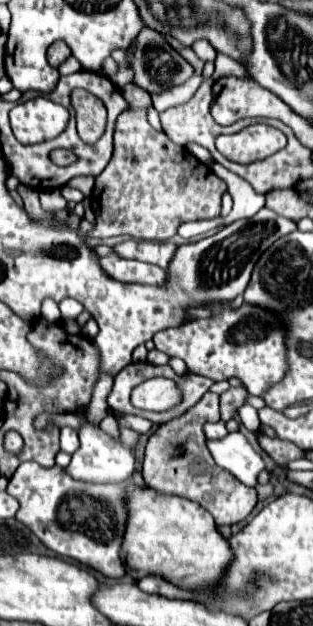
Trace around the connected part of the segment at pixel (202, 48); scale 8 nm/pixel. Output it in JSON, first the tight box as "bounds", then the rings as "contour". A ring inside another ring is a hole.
{"bounds":[191,42,217,62],"contour":[[[197,42],[197,44],[193,44],[191,46],[193,50],[195,50],[195,54],[203,60],[203,62],[215,62],[215,56],[217,56],[217,52],[215,52],[215,48],[211,48],[211,44],[207,44],[207,42]]]}

